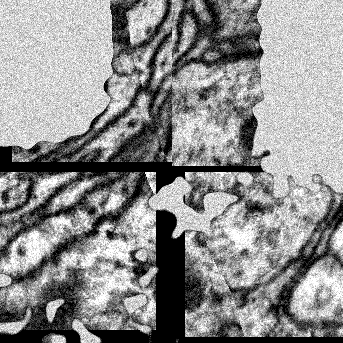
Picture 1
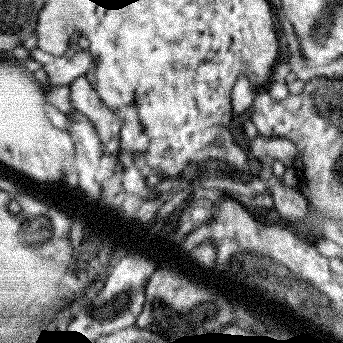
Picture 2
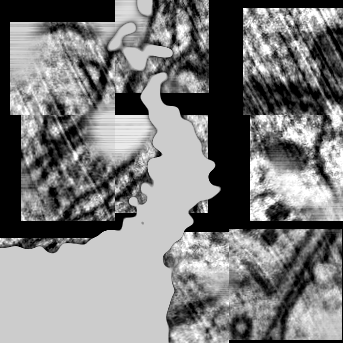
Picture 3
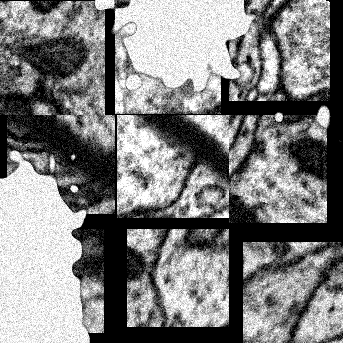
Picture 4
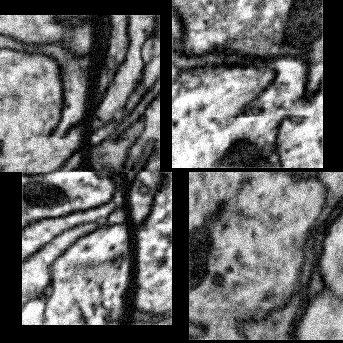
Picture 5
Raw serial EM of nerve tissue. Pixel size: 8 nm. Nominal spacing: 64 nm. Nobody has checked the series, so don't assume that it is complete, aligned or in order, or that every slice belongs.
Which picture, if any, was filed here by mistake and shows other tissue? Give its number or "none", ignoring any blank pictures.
2

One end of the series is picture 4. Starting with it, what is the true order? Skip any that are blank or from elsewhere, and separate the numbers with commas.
4, 3, 1, 5

